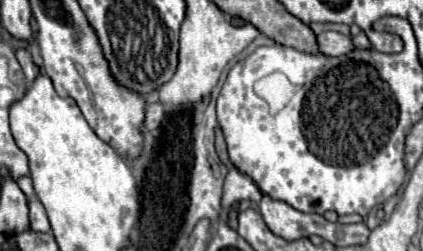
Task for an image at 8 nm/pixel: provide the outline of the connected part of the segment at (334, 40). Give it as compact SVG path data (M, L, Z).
M340 32L318 34L318 46L320 46L320 52L326 56L342 56L342 54L348 54L350 50L354 50L352 38L344 36Z

